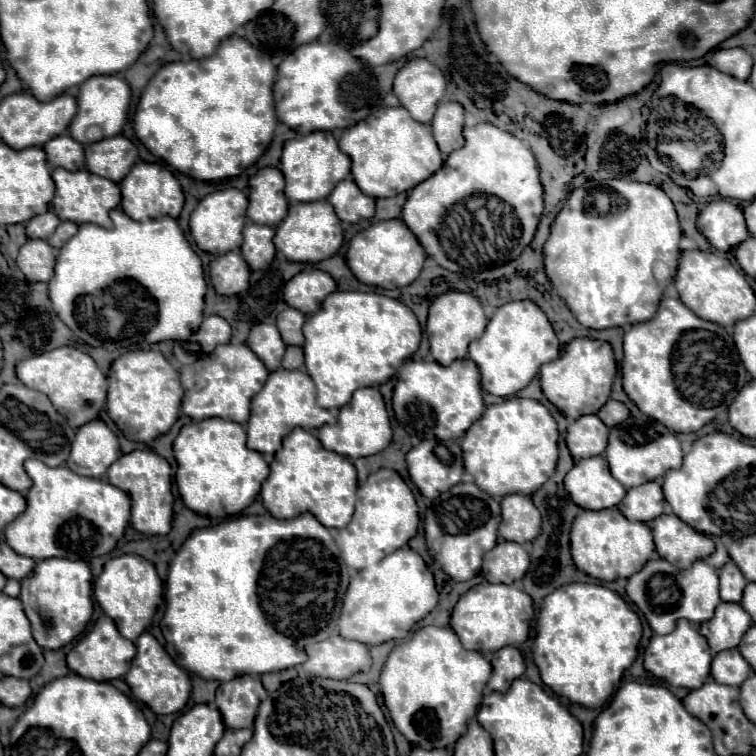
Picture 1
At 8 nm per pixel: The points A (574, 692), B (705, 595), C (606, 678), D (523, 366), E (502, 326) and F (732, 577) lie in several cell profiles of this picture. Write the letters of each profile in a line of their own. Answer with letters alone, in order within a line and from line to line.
A C
B
D E
F

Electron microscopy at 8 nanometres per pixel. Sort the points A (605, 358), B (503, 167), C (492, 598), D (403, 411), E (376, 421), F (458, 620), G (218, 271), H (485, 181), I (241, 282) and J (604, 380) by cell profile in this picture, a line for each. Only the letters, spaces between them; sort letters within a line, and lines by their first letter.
A J
B H
C F
D
E
G I

